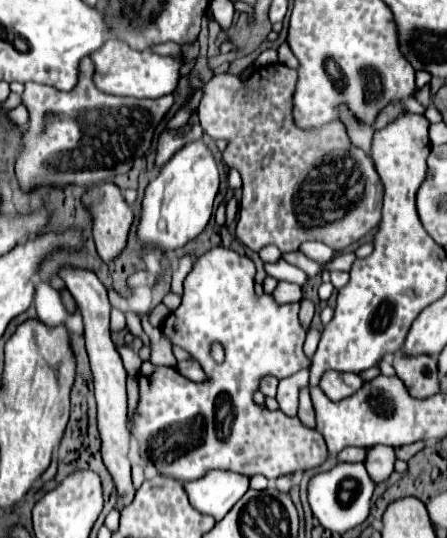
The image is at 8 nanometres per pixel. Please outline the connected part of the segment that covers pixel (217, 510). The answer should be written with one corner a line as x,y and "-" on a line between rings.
209,471
205,477
189,481
183,487
195,509
221,521
249,491
249,479
233,471

